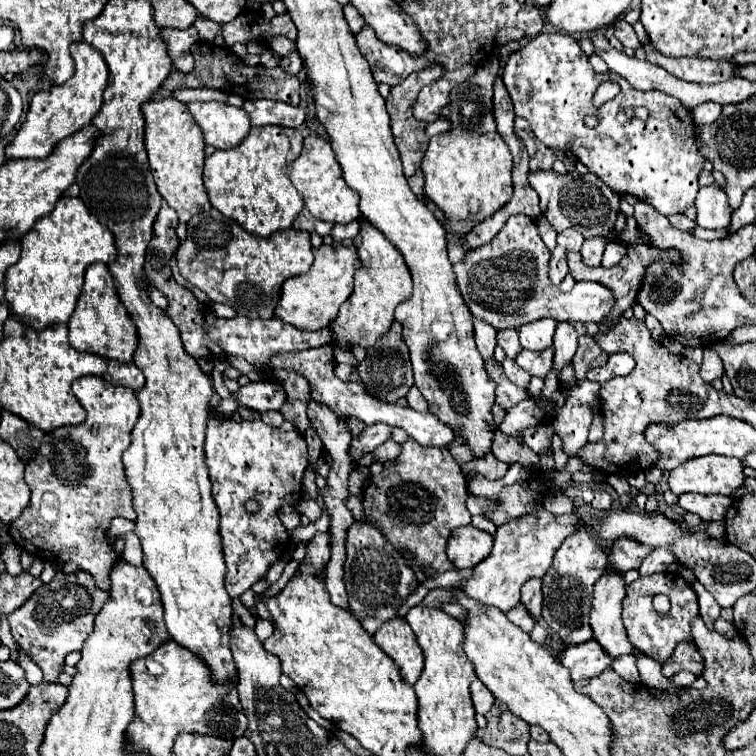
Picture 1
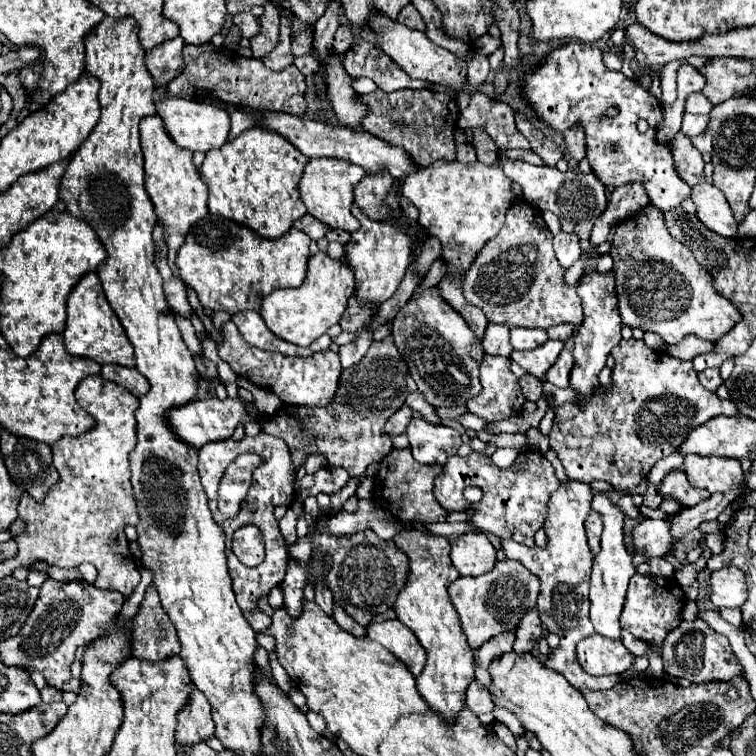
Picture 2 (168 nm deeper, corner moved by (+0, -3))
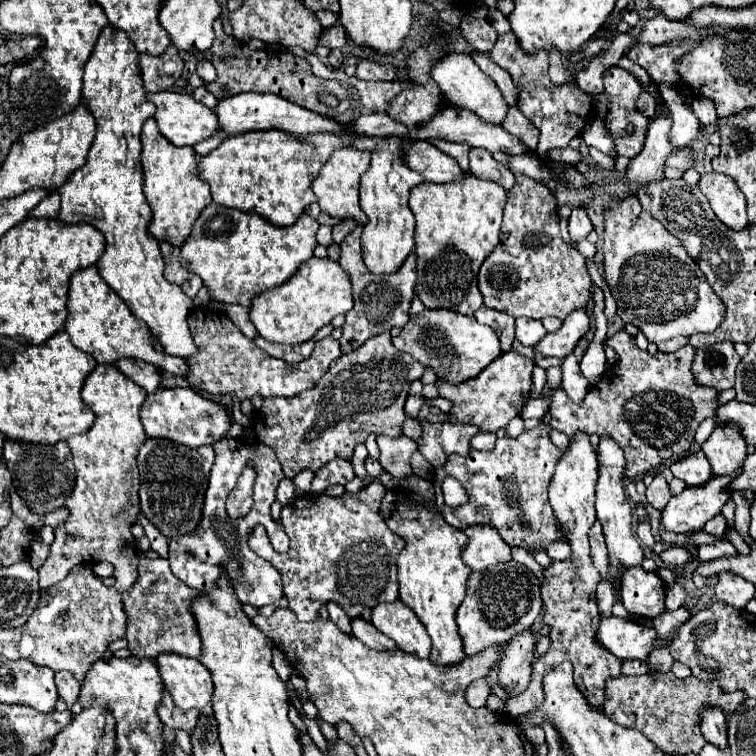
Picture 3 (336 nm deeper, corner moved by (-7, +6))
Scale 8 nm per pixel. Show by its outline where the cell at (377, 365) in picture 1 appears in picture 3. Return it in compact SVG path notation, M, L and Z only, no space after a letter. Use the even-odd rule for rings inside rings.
M378 334L368 338L358 350L352 350L350 354L342 354L338 360L334 360L328 368L328 372L316 382L312 390L304 390L302 394L296 394L292 398L266 398L262 408L254 414L254 432L260 442L264 442L268 448L272 448L282 464L282 470L286 478L294 478L302 470L316 472L326 462L334 458L352 458L352 450L358 442L366 442L370 434L386 434L390 438L402 436L402 424L406 420L404 414L404 402L410 390L410 382L418 380L424 374L424 368L406 368L400 360L402 352L396 350L390 342L390 334Z

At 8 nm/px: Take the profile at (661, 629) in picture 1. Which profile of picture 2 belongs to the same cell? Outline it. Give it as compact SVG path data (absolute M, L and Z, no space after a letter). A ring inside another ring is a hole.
M635 575L629 583L629 591L627 591L627 599L625 599L625 607L621 613L621 627L625 631L629 631L633 637L649 643L649 645L657 645L661 647L665 637L679 627L681 623L681 611L685 605L685 595L677 589L679 583L673 579L665 579L665 577L655 577L655 575Z

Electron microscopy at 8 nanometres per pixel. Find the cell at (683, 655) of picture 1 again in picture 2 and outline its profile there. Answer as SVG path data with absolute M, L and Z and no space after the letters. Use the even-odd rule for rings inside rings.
M697 619L695 623L681 623L681 627L673 629L667 635L661 653L665 653L665 659L663 659L665 671L669 675L675 675L675 671L683 669L683 679L689 679L691 683L703 683L703 681L713 681L713 679L727 681L731 677L743 673L741 663L735 659L735 655L731 651L729 639L725 635L715 633L709 627L709 623L703 619ZM667 653L683 653L683 665L681 665L681 661L673 661L671 655L667 657Z

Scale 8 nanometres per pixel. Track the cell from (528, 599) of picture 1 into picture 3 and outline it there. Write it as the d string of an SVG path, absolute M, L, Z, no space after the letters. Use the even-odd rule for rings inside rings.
M530 630L512 638L512 642L502 652L502 660L498 662L498 684L504 688L508 696L518 696L526 690L532 674L536 640Z

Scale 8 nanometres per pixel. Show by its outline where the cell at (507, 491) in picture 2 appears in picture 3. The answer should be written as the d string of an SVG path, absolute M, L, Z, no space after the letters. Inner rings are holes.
M538 424L536 428L522 432L520 436L504 436L498 438L494 450L478 452L472 450L468 458L460 458L452 454L446 466L434 472L434 492L436 492L436 508L444 516L444 520L460 530L466 530L472 524L490 524L500 532L506 544L512 548L524 548L534 554L538 550L546 552L548 546L564 536L560 522L554 516L554 510L548 502L548 482L552 478L552 470L556 468L556 458L560 450L550 442L548 424ZM446 476L454 476L468 494L468 504L450 508L442 498L442 480ZM524 512L532 512L532 518L524 518Z

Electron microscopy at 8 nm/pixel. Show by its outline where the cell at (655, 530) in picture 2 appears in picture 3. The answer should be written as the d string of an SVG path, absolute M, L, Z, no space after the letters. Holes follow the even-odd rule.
M736 470L732 476L712 476L702 486L688 486L682 494L672 496L662 510L662 524L670 532L690 534L702 530L708 520L720 514L726 500L732 496L730 484L742 472Z

